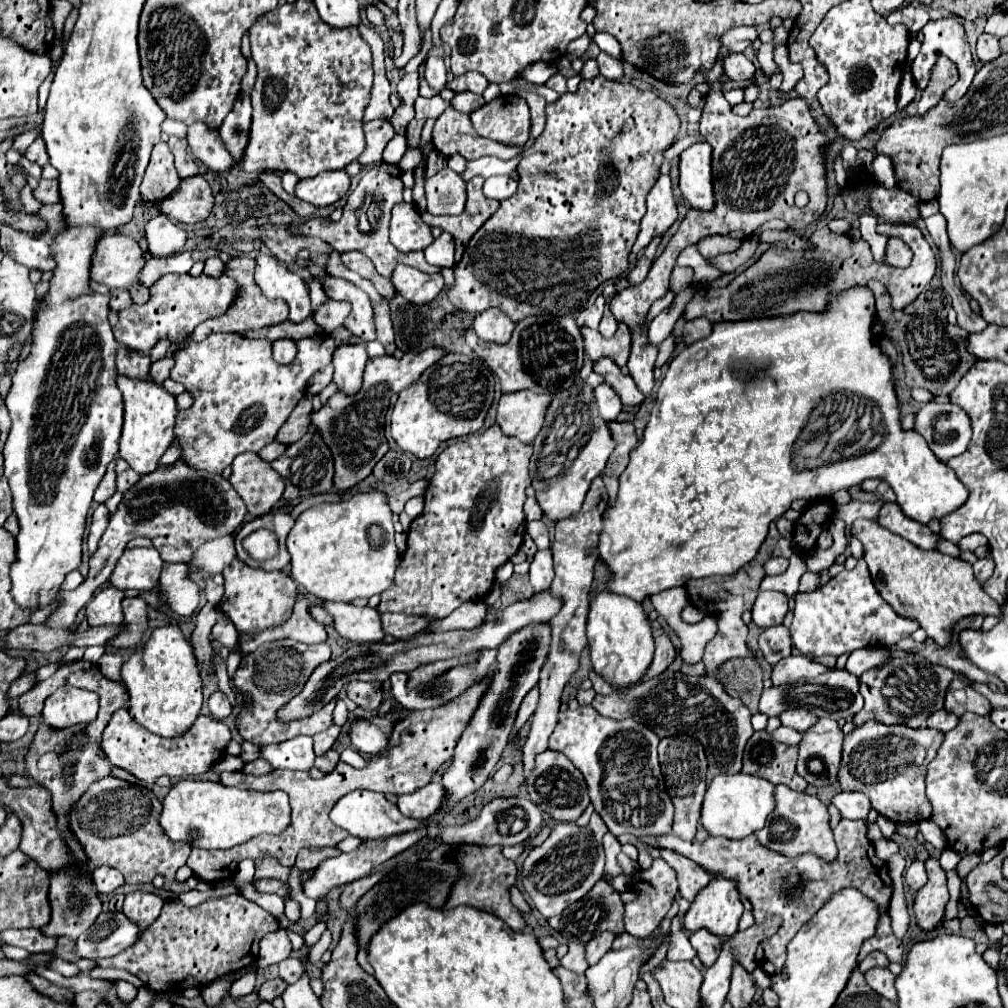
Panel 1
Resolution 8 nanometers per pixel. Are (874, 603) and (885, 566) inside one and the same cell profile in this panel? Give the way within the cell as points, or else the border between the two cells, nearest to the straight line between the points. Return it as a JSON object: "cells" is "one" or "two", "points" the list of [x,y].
{"cells":"two","points":[[863,559],[866,560],[873,583],[881,597],[897,613],[911,620],[916,620],[921,626],[912,634],[911,638]]}

